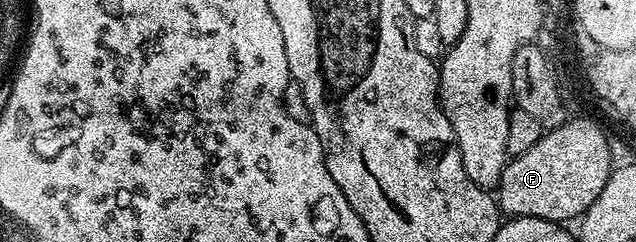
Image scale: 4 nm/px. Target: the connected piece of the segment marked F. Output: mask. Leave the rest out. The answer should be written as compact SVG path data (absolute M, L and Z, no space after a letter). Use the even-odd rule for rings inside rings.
M574 119L549 132L551 137L545 140L540 136L528 156L512 157L502 171L498 186L501 214L509 218L537 217L572 223L602 195L602 187L606 187L604 178L609 175L607 146L610 137L605 126L590 119Z

